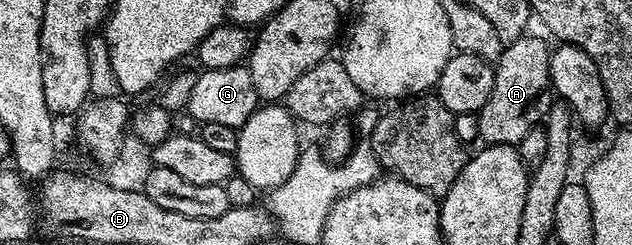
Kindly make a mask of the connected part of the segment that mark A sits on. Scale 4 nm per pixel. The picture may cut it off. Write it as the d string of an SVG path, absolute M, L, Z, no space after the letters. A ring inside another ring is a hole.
M524 36L504 45L503 55L494 63L495 79L491 98L479 109L479 137L492 146L518 147L528 132L546 119L553 105L551 51L539 38Z

